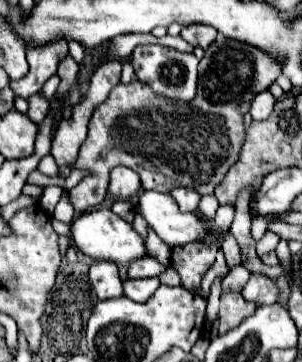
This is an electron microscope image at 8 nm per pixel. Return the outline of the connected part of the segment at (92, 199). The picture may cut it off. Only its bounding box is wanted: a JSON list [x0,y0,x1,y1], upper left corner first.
[69,36,283,212]

